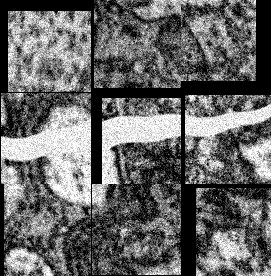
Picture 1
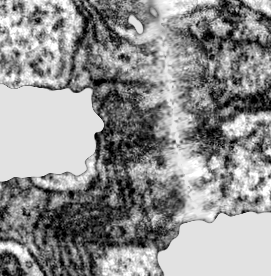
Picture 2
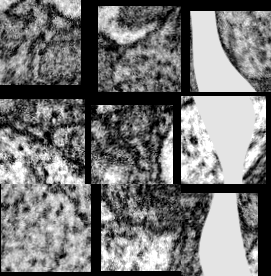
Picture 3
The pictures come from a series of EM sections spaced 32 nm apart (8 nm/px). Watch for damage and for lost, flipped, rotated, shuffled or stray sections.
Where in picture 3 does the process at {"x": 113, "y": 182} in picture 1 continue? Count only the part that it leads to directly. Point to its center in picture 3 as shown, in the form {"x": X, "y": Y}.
{"x": 199, "y": 149}

